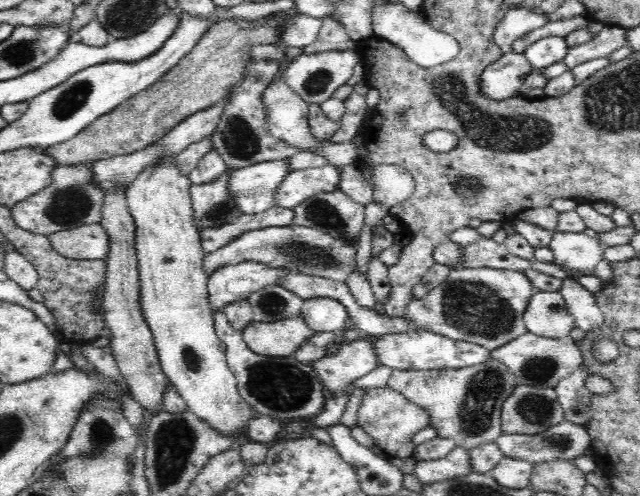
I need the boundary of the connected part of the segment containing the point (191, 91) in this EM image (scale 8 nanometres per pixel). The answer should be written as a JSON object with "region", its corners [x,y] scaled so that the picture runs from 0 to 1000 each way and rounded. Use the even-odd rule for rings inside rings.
{"region":[[[427,32],[389,44],[359,34],[334,44],[305,89],[302,101],[264,145],[259,145],[233,177],[220,181],[195,206],[189,206],[173,226],[161,230],[133,256],[114,278],[64,300],[70,313],[83,317],[86,333],[125,333],[145,329],[161,319],[202,310],[227,298],[238,284],[248,282],[277,248],[308,224],[339,212],[355,196],[358,173],[373,165],[383,149],[383,129],[389,121],[389,93],[395,89],[439,89],[433,75],[433,42]]]}

